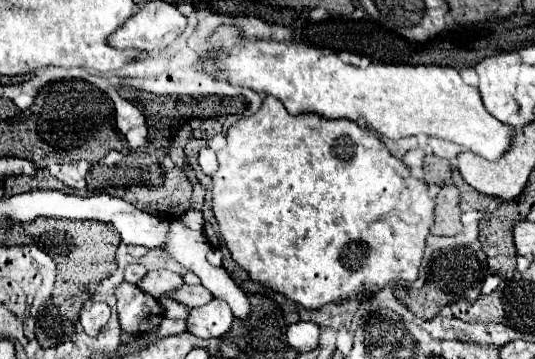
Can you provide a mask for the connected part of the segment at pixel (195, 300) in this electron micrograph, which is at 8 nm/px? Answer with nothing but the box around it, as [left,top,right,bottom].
[166,285,212,309]

